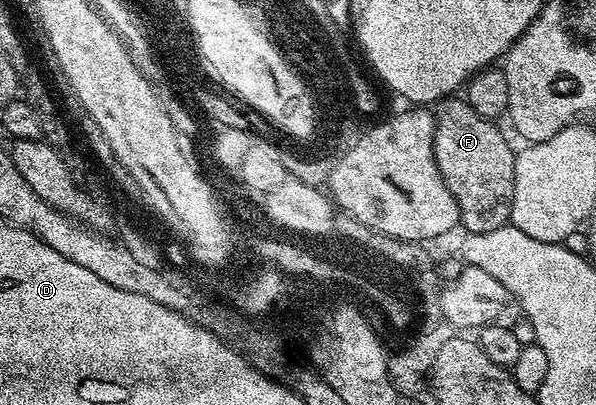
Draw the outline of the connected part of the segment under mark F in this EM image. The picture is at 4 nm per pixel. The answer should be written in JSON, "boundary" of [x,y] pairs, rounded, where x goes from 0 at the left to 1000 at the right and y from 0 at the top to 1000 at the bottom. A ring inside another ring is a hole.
{"boundary":[[[747,240],[730,257],[732,316],[728,319],[728,398],[748,467],[762,486],[772,528],[770,558],[780,560],[787,583],[795,575],[822,575],[841,568],[857,543],[859,499],[862,496],[862,407],[866,373],[852,356],[852,343],[832,316],[824,294],[809,289],[789,269],[784,242]]]}

